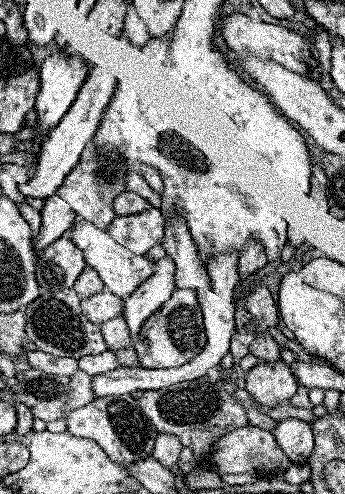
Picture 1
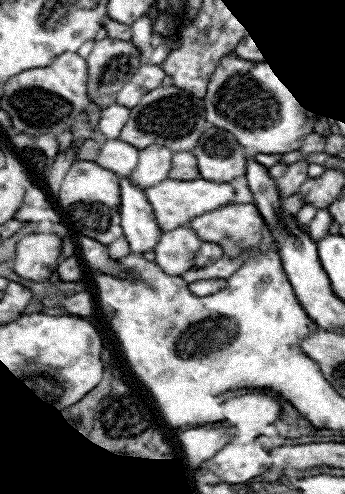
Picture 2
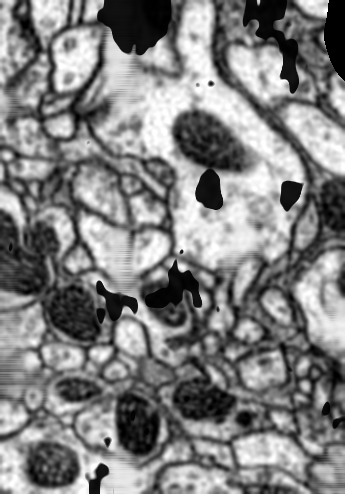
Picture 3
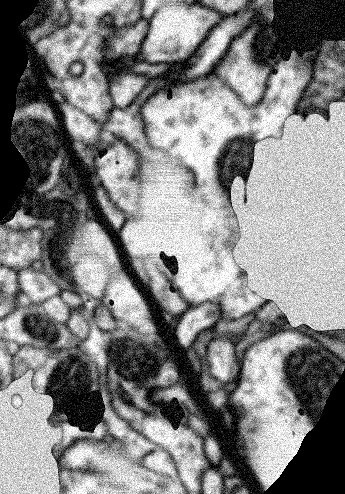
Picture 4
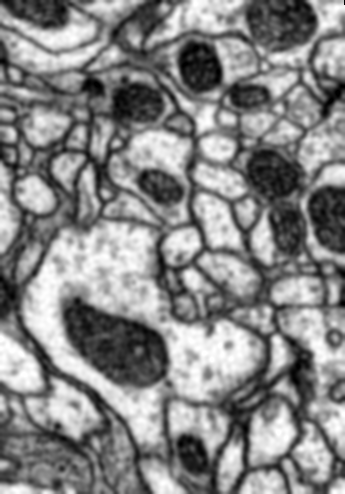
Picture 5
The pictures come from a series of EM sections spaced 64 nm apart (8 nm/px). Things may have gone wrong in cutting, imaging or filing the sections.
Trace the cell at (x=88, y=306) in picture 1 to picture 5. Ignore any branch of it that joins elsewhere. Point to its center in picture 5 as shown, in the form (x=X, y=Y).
(x=231, y=185)

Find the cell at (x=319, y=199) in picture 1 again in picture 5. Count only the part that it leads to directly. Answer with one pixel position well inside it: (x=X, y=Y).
(x=26, y=263)

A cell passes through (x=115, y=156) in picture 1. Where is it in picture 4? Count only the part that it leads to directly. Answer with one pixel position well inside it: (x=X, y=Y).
(x=118, y=168)

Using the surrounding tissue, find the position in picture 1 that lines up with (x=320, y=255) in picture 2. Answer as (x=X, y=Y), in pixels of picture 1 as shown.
(x=66, y=109)

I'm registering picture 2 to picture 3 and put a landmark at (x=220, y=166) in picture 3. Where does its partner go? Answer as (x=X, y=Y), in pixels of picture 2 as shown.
(x=170, y=339)

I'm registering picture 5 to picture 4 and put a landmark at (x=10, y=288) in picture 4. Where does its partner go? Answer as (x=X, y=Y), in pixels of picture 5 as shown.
(x=303, y=113)

